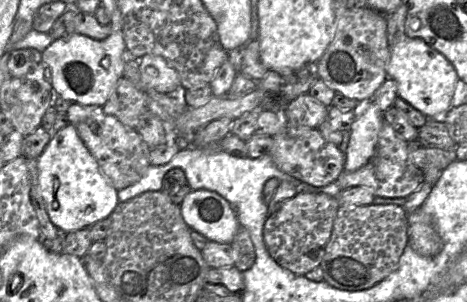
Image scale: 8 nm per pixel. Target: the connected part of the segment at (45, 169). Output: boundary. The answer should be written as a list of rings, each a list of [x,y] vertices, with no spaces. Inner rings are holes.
[[[69,124],[57,131],[36,160],[40,195],[51,222],[63,233],[90,228],[108,218],[120,203],[118,190],[102,174],[76,128]]]

